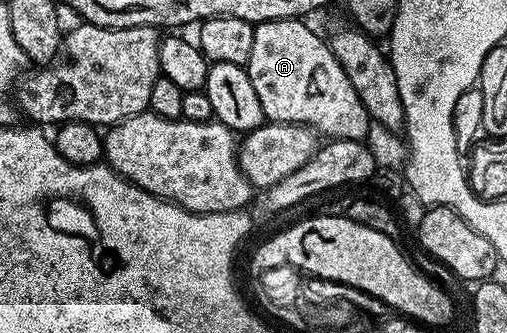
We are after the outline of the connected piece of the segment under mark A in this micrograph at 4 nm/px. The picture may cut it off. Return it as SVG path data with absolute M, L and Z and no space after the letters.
M302 19L288 21L260 21L254 25L252 39L252 55L245 65L248 76L252 79L252 88L260 99L260 107L264 111L267 122L283 121L289 125L305 125L315 134L326 139L339 141L365 142L366 132L372 129L372 122L364 103L360 103L360 95L352 91L352 83L348 83L348 75L344 75L344 67L332 55L329 44L322 41L306 26Z

